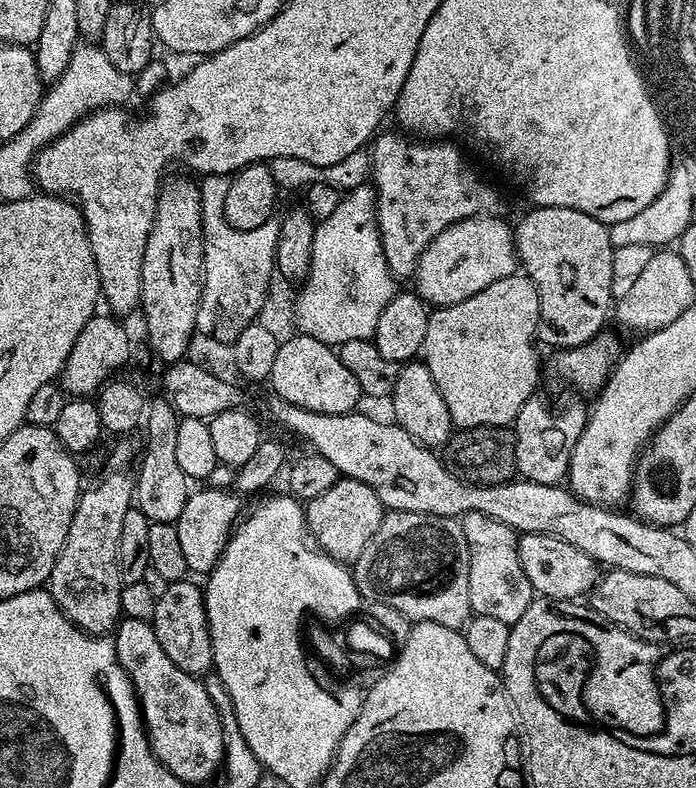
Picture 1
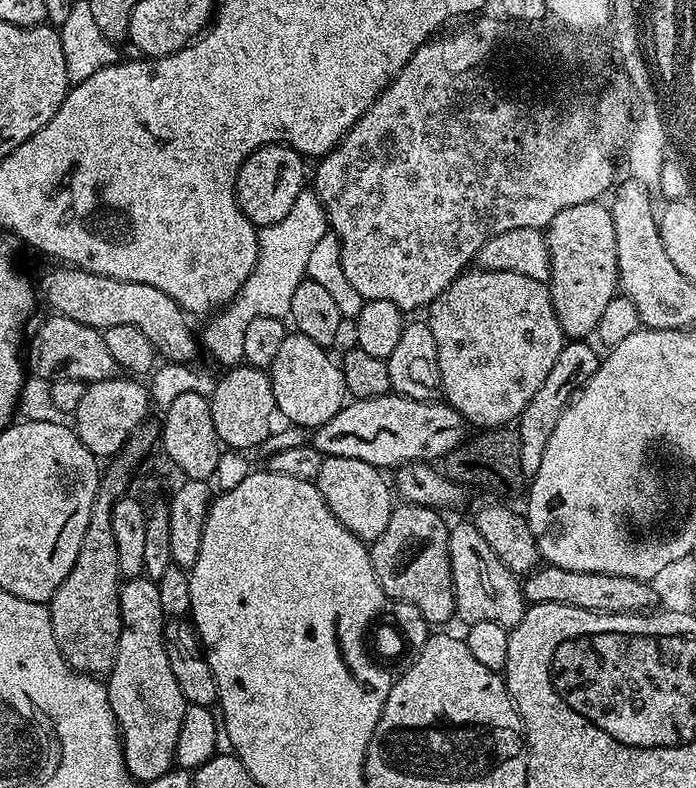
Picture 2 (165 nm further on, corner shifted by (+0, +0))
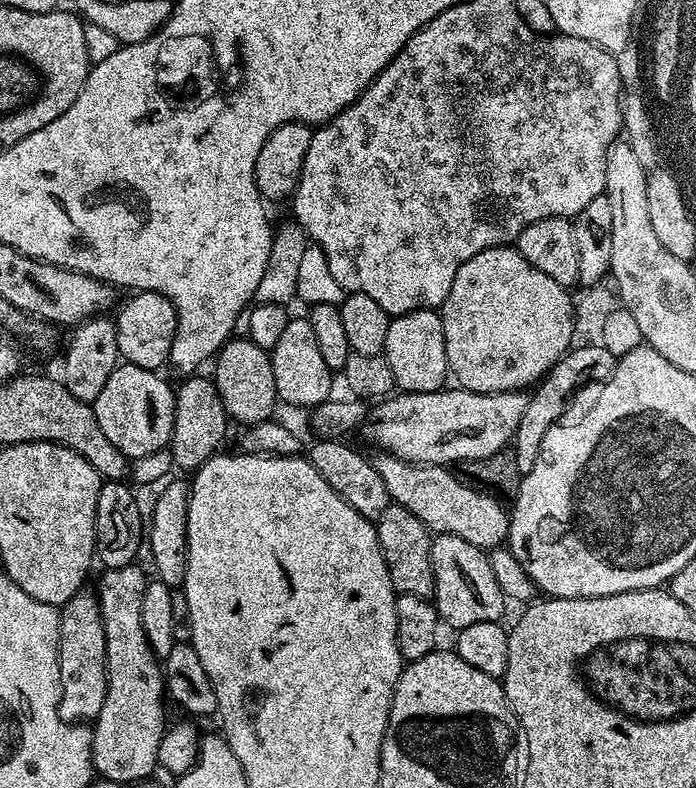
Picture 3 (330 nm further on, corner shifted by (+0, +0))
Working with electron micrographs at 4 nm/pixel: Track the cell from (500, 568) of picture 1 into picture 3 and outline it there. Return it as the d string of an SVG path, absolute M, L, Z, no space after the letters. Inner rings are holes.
M454 534L433 535L430 562L434 570L434 603L441 621L452 630L474 626L474 622L497 622L504 612L506 598L494 578L494 570L485 549L466 542Z

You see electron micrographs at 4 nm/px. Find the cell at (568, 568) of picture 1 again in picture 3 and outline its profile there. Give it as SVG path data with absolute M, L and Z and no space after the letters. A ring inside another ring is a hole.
M391 454L371 457L393 504L402 506L433 534L454 534L485 550L501 547L508 539L509 513L505 505L485 492L475 492L455 471L439 464L413 464Z

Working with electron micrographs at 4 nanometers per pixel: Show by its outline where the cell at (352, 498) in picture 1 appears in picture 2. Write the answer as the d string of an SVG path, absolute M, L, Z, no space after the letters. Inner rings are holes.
M325 456L322 470L318 470L314 481L316 489L328 503L328 508L359 540L371 542L379 538L382 530L386 530L390 522L390 514L394 507L394 492L381 469L370 466L370 462L362 462L358 458L338 458Z

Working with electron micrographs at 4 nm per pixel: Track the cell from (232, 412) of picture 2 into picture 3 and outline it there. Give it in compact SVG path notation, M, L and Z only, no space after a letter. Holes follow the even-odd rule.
M247 338L225 339L214 357L215 364L216 389L222 398L222 406L235 423L237 420L240 426L247 426L273 419L275 412L272 411L275 410L276 404L278 405L274 386L274 366L271 355L262 346Z

